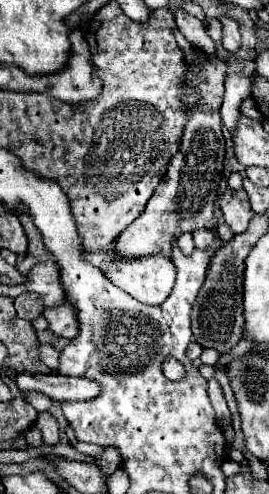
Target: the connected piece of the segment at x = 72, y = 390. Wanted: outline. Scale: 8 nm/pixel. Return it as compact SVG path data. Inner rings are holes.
M61 373L49 375L25 375L17 377L17 385L23 391L39 391L53 401L89 401L99 395L99 383L87 377L67 377Z

